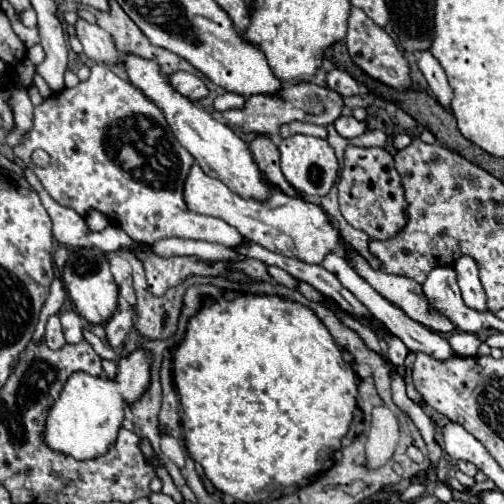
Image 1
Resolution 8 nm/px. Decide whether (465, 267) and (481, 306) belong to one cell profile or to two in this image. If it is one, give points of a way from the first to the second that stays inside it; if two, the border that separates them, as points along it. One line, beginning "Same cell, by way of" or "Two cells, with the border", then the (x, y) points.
Same cell, by way of (462, 273), (468, 295)

